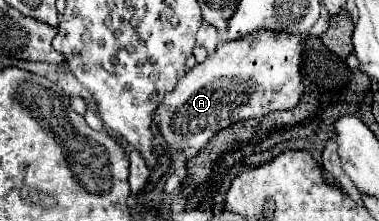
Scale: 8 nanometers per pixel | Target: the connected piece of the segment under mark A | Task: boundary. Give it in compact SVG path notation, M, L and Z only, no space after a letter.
M269 29L253 31L251 35L233 39L233 41L221 41L217 49L203 61L197 63L193 69L189 69L177 83L177 87L165 95L163 103L155 111L155 119L159 121L157 127L161 135L167 139L169 145L175 149L201 149L207 145L207 141L219 133L221 129L245 121L251 117L263 117L273 111L293 109L301 99L305 85L301 77L301 55L303 55L303 35L291 35L291 33L277 33Z

